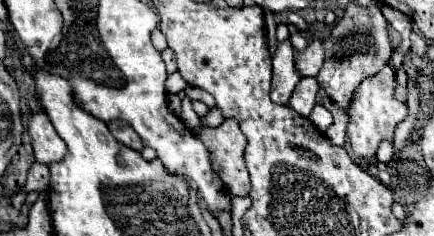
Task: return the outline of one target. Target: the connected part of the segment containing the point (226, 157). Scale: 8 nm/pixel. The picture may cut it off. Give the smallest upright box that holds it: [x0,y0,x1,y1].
[198,119,250,197]

